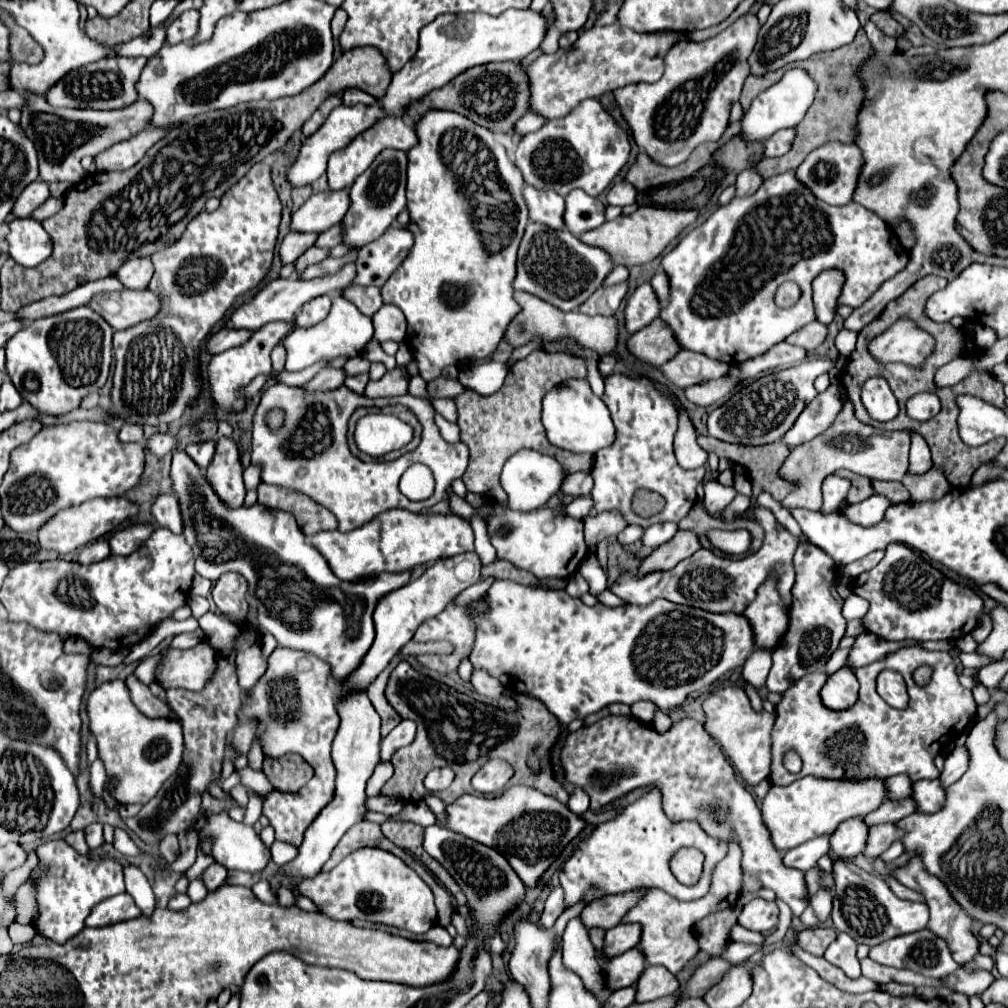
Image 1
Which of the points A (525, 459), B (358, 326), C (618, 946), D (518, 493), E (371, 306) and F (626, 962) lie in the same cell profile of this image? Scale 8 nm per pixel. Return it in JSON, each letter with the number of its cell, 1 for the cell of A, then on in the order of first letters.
{"A":1,"B":2,"C":3,"D":1,"E":4,"F":5}

